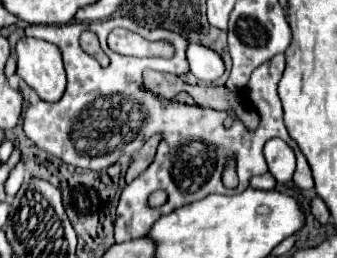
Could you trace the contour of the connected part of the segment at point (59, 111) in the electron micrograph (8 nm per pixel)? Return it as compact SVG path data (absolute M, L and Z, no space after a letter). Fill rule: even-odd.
M110 18L110 20L100 20L100 22L78 22L78 24L62 24L62 26L26 26L24 28L26 36L32 38L42 38L46 42L52 42L60 48L62 58L64 58L64 68L68 74L68 88L62 96L60 102L54 106L38 100L36 104L30 104L28 110L24 112L24 132L26 136L42 150L58 156L70 166L76 168L88 168L88 170L104 170L104 166L112 166L118 162L122 154L132 156L134 152L140 150L140 146L146 142L156 132L162 132L164 138L158 146L158 154L154 162L144 170L132 184L128 184L122 192L122 200L118 204L116 212L116 222L114 222L114 234L116 242L126 242L134 238L142 238L150 232L152 224L160 218L160 214L170 214L172 210L180 208L182 202L184 206L202 200L208 194L240 194L248 188L252 176L260 176L266 172L266 160L262 154L264 144L270 138L282 138L284 142L290 144L290 148L296 154L298 168L294 172L294 184L302 190L314 188L314 178L312 170L300 152L298 144L288 136L284 120L282 120L282 110L280 108L266 108L264 116L260 118L260 126L256 130L244 128L242 122L234 122L230 130L224 128L224 116L232 116L232 112L220 112L220 110L210 110L210 108L198 108L198 106L186 106L178 102L164 102L164 98L150 94L142 85L142 70L144 68L154 68L162 72L188 72L188 62L186 62L186 50L188 40L184 34L170 32L164 28L148 30L142 26L136 26L132 20L126 22L126 18ZM124 26L128 30L138 32L144 38L162 38L172 42L176 48L174 58L164 60L164 58L134 58L134 56L122 56L106 46L106 38L110 34L110 28ZM82 30L92 30L98 34L102 50L108 54L110 64L108 68L98 66L98 62L88 56L80 44L80 32ZM126 96L130 100L138 102L124 102ZM92 142L92 148L90 148ZM178 150L178 156L176 156ZM228 156L236 156L236 170L240 184L234 190L224 188L220 176L222 168ZM156 190L164 190L168 194L168 204L160 208L150 208L148 206L148 196Z

